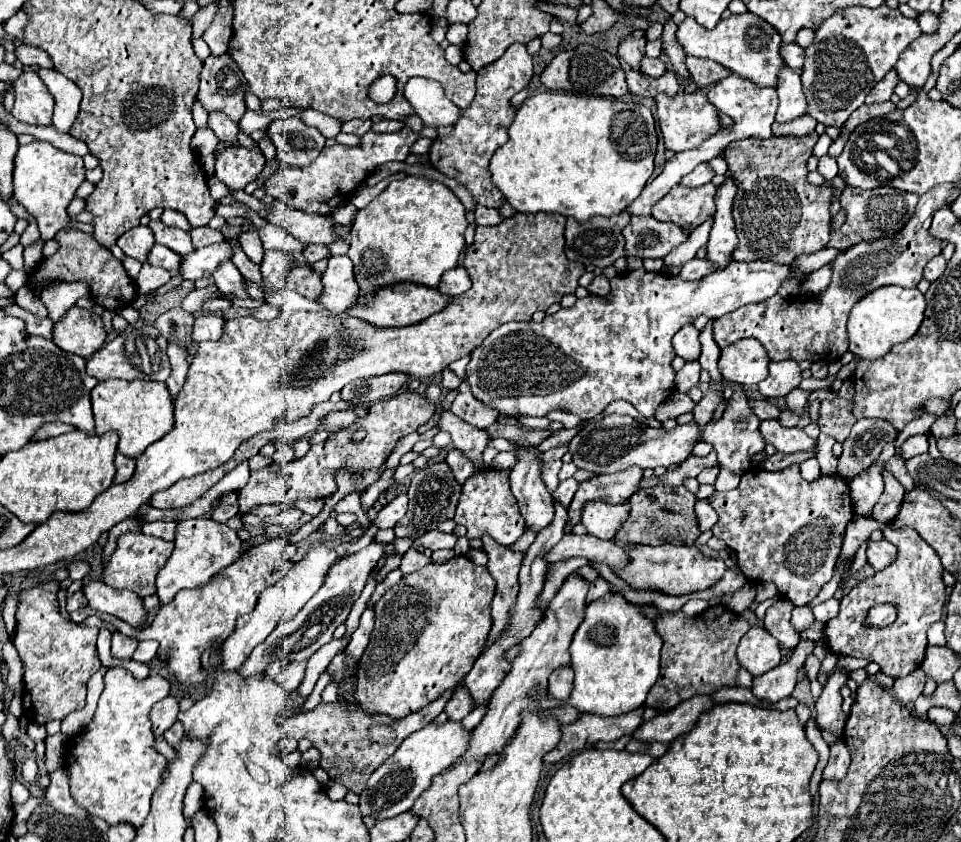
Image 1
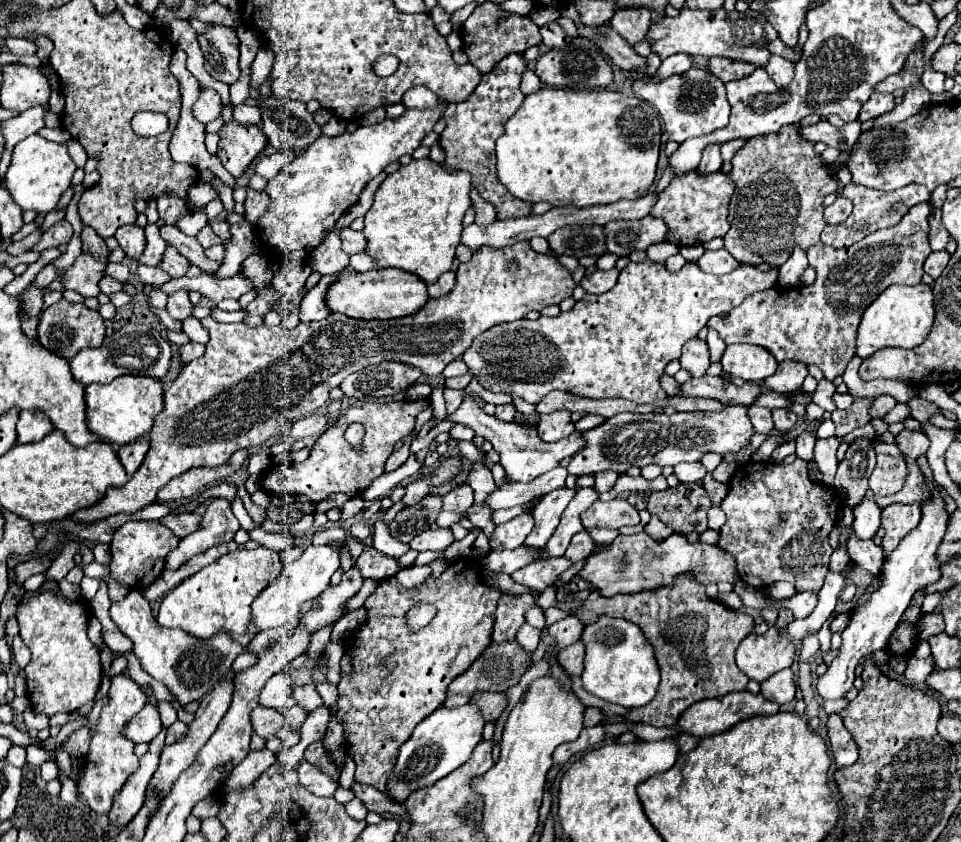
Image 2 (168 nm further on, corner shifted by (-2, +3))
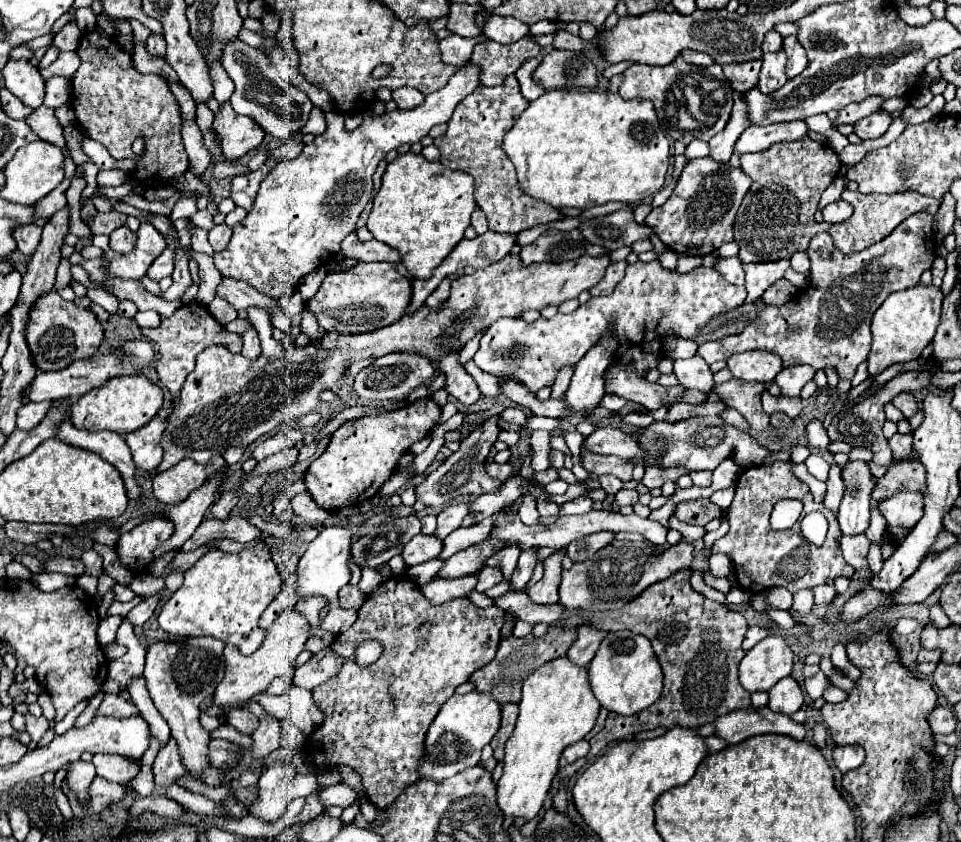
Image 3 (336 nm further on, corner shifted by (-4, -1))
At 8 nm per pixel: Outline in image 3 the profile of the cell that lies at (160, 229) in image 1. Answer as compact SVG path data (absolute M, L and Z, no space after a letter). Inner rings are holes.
M222 277L222 281L216 287L216 295L226 299L234 309L248 309L250 305L258 305L270 311L272 307L278 305L278 301L262 295L260 291L254 291L254 287L250 287L248 283L230 277Z

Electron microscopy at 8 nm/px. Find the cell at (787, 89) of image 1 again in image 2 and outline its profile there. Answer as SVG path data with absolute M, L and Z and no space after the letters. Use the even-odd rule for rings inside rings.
M770 55L768 63L766 63L766 73L772 77L772 81L778 85L778 87L784 87L792 81L792 75L794 75L794 63L780 57L780 55Z

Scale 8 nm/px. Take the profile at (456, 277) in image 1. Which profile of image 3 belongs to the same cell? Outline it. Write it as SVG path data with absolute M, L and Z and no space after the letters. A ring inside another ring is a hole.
M446 277L430 295L428 295L428 299L424 301L428 307L440 307L446 299L448 299L448 295L450 295L450 279Z

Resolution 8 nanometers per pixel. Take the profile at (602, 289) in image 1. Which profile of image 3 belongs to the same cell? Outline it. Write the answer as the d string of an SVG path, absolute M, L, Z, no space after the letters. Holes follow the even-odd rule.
M620 261L620 263L616 263L616 265L608 265L608 269L606 269L606 275L602 277L602 281L598 283L598 285L594 285L592 289L590 289L590 295L610 295L614 289L616 289L616 285L622 281L622 277L624 277L624 269L626 269L626 261Z

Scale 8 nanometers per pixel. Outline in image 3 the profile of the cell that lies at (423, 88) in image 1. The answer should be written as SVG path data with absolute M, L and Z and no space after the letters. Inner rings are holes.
M410 87L394 89L392 91L392 99L396 101L396 105L400 109L414 109L414 107L424 103L424 95L418 89L410 89Z

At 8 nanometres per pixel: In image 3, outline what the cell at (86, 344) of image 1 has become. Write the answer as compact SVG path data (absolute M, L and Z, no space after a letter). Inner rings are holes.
M56 291L42 295L32 311L30 323L26 329L26 341L32 351L34 363L42 371L60 371L68 367L74 359L86 359L98 353L98 347L104 339L104 327L90 309L80 309L70 301L64 301Z

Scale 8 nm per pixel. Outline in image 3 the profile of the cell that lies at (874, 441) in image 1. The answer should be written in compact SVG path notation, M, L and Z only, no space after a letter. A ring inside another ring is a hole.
M848 461L842 469L846 485L844 499L838 511L838 523L844 535L856 535L870 525L870 495L874 491L874 477L866 461Z

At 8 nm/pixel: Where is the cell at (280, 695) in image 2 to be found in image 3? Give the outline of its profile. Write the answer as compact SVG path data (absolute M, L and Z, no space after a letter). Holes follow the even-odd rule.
M272 713L260 717L260 727L252 735L252 739L254 739L252 751L254 751L256 759L262 759L264 755L268 755L270 751L280 747L280 725L282 725L280 719Z

